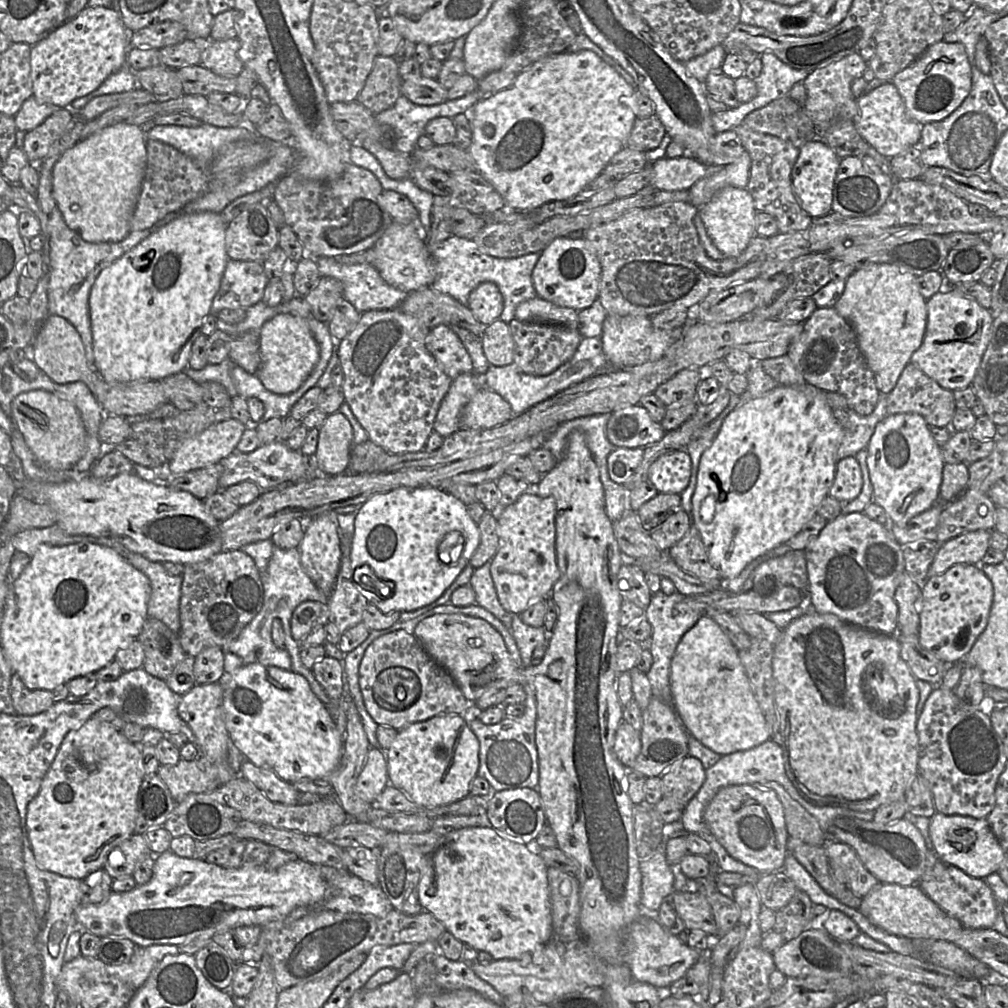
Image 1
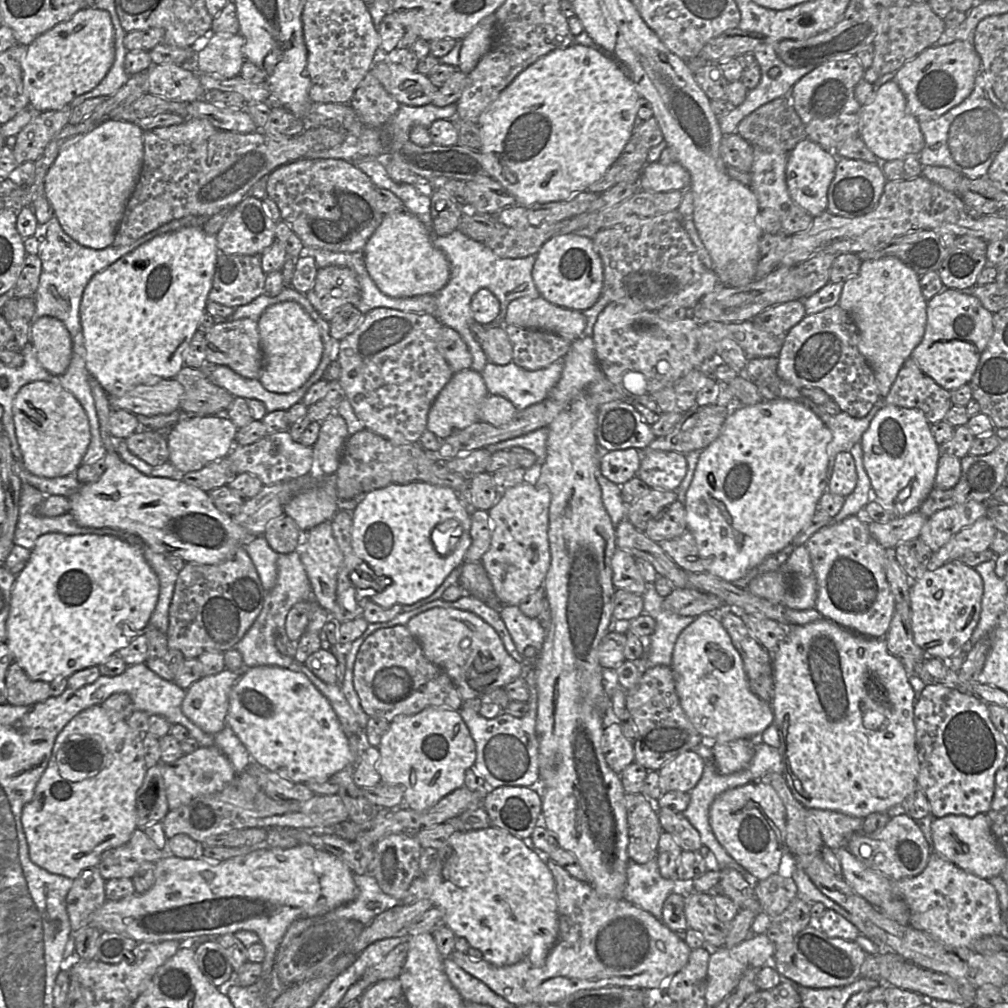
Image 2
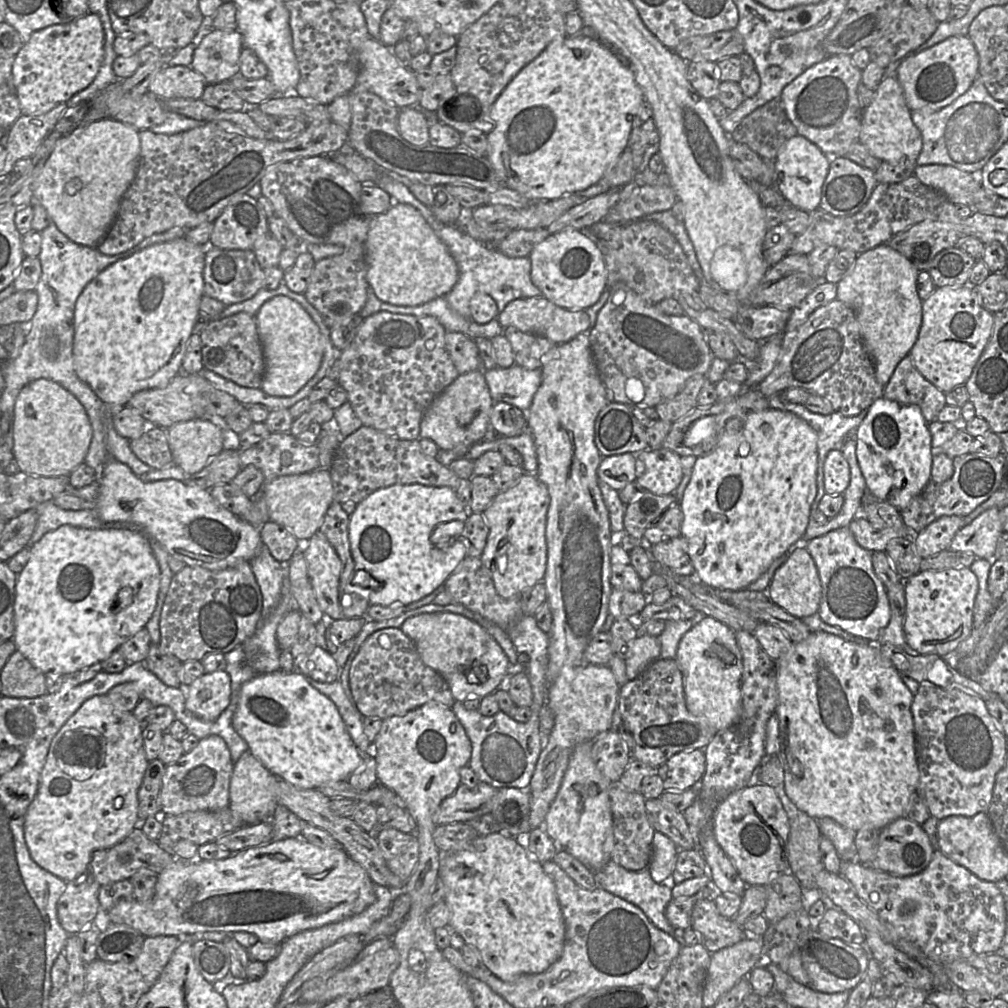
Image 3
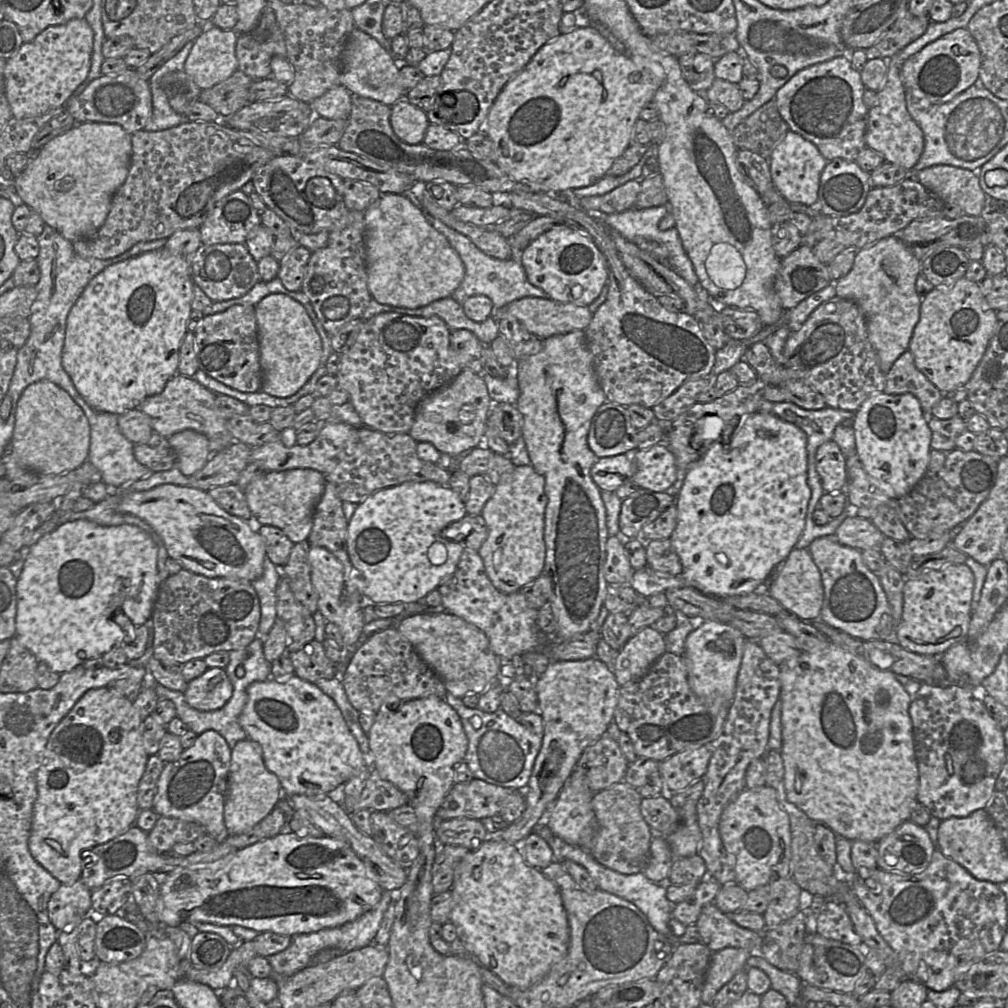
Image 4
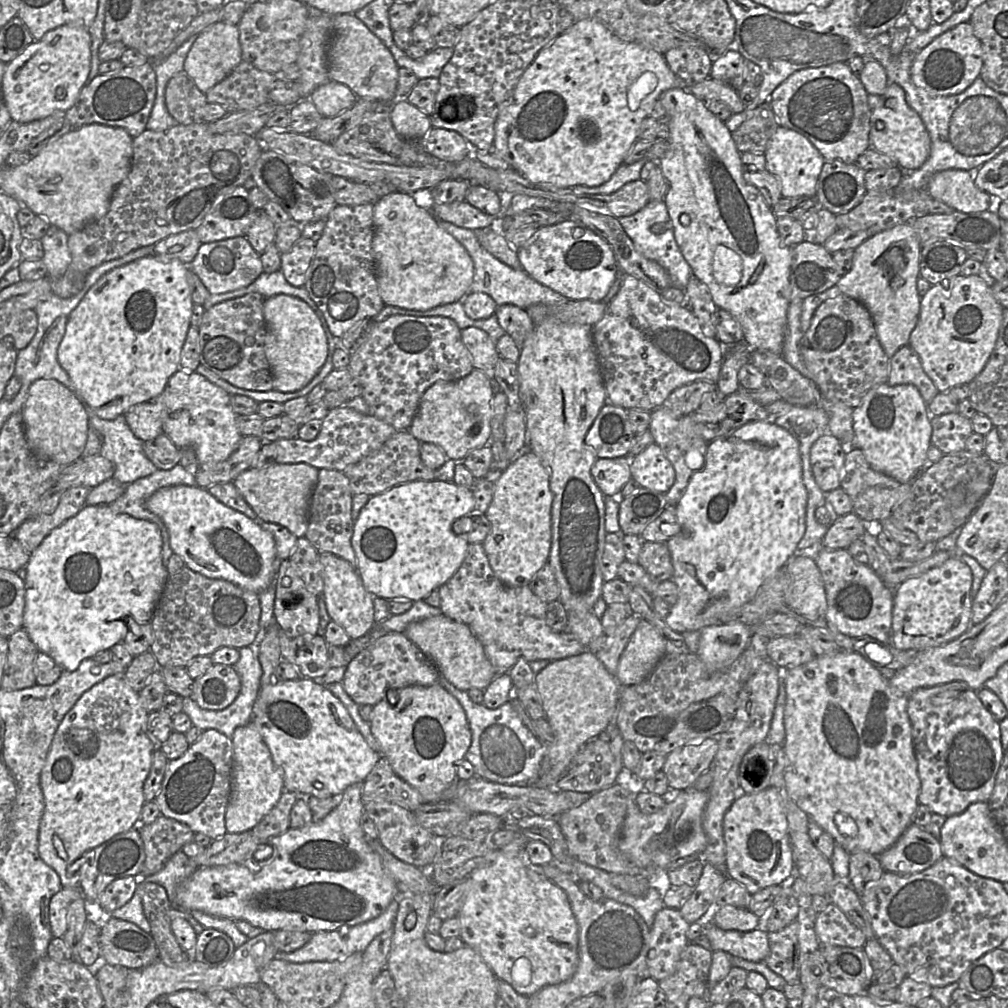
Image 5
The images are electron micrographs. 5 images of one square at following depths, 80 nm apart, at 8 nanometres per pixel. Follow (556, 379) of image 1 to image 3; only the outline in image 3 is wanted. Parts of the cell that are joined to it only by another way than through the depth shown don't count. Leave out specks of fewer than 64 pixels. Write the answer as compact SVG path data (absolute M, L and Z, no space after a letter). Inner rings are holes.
M517 364L482 370L494 402L511 404L526 412L541 383L540 369L526 369Z

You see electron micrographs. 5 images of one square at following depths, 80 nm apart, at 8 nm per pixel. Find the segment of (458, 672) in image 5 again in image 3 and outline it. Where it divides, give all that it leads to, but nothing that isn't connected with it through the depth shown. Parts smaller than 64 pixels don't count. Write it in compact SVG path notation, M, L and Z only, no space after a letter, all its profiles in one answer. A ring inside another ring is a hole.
M450 612L424 613L407 618L400 629L415 644L423 663L438 672L448 683L455 701L464 702L471 697L480 700L494 693L511 674L509 659L497 641L478 623L461 615Z

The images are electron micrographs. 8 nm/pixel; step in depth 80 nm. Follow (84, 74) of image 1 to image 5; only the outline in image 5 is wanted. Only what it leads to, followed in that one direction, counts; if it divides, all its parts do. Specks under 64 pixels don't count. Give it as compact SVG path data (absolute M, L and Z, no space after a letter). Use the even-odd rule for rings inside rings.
M62 25L53 30L48 31L39 41L33 41L29 44L25 50L9 62L6 66L3 80L2 80L2 91L4 96L4 101L7 106L7 109L10 113L10 116L13 121L20 123L28 123L34 120L43 119L50 116L55 111L67 111L77 100L81 89L87 84L87 79L91 70L91 36L89 34L88 28L82 25Z

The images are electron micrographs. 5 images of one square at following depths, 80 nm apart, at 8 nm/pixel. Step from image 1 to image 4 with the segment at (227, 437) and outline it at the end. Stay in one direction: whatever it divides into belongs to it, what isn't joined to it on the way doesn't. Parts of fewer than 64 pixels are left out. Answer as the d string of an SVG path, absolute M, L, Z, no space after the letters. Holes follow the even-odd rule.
M182 430L167 439L176 454L176 466L186 476L201 470L212 455L207 437L197 431Z

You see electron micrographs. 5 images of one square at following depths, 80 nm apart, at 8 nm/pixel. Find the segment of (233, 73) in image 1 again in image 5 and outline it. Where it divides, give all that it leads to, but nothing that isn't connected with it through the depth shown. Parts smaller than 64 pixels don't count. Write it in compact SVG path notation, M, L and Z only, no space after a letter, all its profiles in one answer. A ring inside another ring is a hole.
M219 21L197 35L185 58L183 72L194 81L200 91L207 93L224 80L242 62L242 58L238 26Z

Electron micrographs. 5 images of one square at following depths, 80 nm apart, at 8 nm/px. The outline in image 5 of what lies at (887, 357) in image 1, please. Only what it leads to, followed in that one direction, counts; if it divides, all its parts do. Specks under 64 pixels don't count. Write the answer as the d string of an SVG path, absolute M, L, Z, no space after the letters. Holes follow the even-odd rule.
M911 223L899 224L861 243L854 251L851 270L836 284L842 294L858 300L870 312L878 340L889 358L909 344L910 334L918 321L920 253L921 242Z

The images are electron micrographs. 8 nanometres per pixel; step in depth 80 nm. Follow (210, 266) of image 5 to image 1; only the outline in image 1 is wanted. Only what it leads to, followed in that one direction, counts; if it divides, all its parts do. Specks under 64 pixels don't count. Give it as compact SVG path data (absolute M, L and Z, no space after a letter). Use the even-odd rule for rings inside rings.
M229 259L219 290L213 298L210 314L214 316L224 309L248 308L263 299L269 281L263 265L257 261Z

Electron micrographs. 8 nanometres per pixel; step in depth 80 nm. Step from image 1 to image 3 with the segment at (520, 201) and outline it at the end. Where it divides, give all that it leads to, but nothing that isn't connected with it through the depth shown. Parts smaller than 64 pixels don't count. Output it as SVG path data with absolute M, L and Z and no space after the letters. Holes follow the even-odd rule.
M581 33L556 38L512 78L492 104L488 119L492 122L493 129L487 134L487 157L501 178L503 185L519 192L530 201L551 201L584 191L601 180L608 168L615 163L627 147L633 128L633 121L638 117L638 111L644 99L643 91L635 80L629 61L621 58L612 48L606 46L597 38Z

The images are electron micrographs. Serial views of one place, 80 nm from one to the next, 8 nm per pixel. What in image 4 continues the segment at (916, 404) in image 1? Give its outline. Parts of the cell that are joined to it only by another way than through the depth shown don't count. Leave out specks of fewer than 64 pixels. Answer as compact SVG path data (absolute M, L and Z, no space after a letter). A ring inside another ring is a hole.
M907 349L893 363L886 375L883 392L891 395L913 394L923 412L930 416L932 408L944 394L915 366L912 353Z

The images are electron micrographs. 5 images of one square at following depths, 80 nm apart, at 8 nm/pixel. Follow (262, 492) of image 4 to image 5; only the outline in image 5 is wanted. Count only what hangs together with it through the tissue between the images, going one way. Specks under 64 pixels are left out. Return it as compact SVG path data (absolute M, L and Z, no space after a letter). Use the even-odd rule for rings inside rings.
M274 462L263 468L250 467L239 474L233 484L259 518L282 525L300 538L307 531L309 504L318 481L318 473L319 469L306 463Z

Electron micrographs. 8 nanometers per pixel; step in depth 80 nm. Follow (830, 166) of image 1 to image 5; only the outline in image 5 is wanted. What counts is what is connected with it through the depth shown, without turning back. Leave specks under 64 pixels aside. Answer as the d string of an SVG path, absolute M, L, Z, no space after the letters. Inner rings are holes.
M780 125L769 139L763 154L767 169L779 181L782 197L816 198L818 178L825 159L806 137Z

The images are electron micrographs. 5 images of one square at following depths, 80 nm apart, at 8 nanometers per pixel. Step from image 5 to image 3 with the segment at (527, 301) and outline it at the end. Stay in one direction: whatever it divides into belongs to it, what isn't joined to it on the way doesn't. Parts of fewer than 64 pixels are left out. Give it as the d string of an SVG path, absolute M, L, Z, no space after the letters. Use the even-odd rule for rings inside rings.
M380 170L380 179L376 185L386 191L394 202L409 204L416 208L448 248L457 264L459 277L451 291L445 295L445 299L457 313L469 317L470 300L478 293L485 293L492 297L499 313L513 300L542 296L542 292L530 279L531 261L529 257L512 258L505 256L498 249L476 241L453 225L443 224L435 218L430 207L424 205L413 195L406 184L385 175L383 170Z

